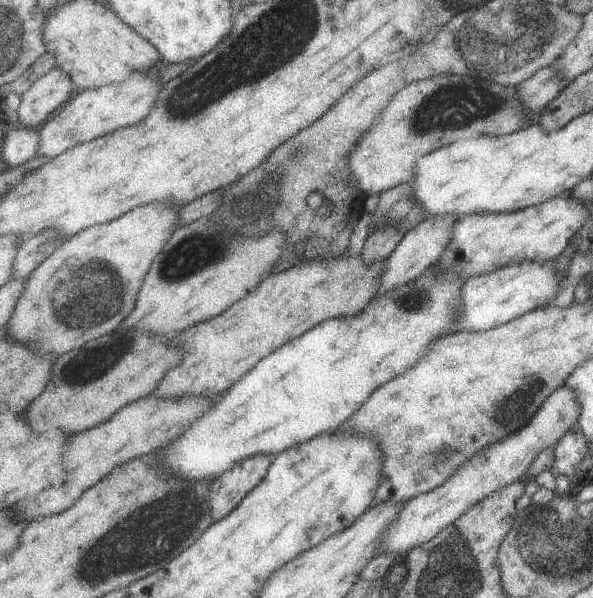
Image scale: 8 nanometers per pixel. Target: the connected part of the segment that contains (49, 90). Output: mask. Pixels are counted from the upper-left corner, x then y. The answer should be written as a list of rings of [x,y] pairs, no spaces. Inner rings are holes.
[[[57,67],[50,69],[22,93],[16,109],[18,125],[38,129],[62,104],[70,100],[74,91],[68,75]]]

